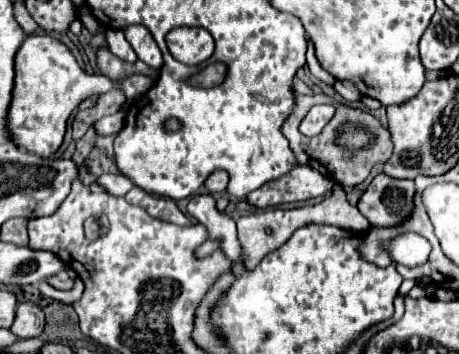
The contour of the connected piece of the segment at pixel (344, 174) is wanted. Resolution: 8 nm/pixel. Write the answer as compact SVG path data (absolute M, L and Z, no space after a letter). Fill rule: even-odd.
M295 93L295 107L293 107L293 111L289 113L289 117L285 119L281 131L283 131L283 135L289 139L293 153L305 153L305 155L309 155L309 159L313 161L313 165L317 167L317 171L319 171L321 175L333 179L335 183L341 183L343 187L363 183L363 181L367 179L367 175L371 173L373 165L385 163L385 161L391 157L391 153L393 153L391 133L389 133L371 113L361 111L361 109L355 109L355 107L351 107L351 105L347 105L347 103L335 101L333 97L327 97L325 93L317 93L317 95L299 95L299 93ZM315 103L329 103L329 105L333 105L333 107L335 107L335 115L333 115L333 119L329 121L329 125L327 125L317 137L305 137L303 133L299 133L299 123L301 123L301 117L305 117L307 109L309 109L311 105L315 105ZM345 121L359 121L359 123L367 125L367 129L371 129L371 131L379 137L379 141L375 143L375 147L363 149L363 153L359 153L359 161L347 161L347 155L343 153L343 147L335 145L337 129L339 129L339 125L345 123Z

